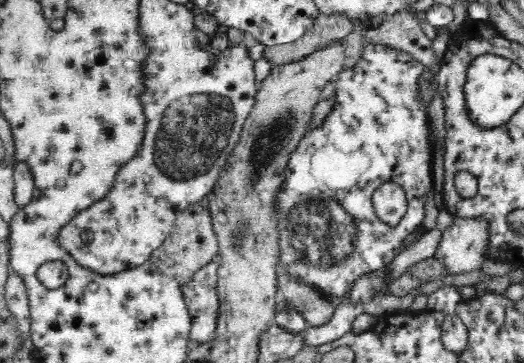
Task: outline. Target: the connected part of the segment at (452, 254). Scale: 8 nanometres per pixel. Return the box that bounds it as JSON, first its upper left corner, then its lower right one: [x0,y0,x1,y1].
[434,215,492,274]

